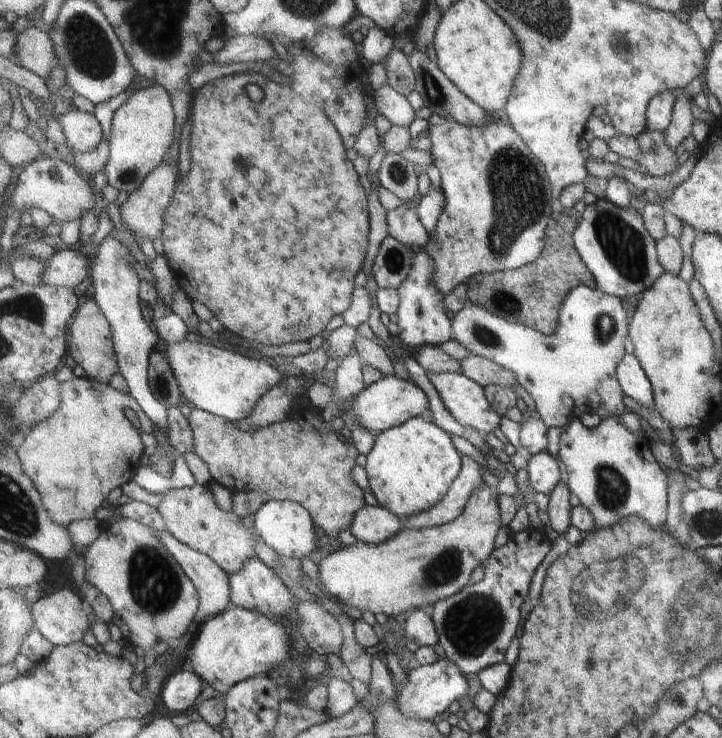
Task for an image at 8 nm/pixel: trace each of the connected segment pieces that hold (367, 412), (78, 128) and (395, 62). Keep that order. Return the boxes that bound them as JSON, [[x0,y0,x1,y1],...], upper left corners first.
[[350,376,431,433],[59,108,105,153],[387,48,417,97]]

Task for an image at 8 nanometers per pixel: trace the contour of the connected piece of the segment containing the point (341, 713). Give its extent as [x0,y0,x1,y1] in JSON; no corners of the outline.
[328,677,361,720]

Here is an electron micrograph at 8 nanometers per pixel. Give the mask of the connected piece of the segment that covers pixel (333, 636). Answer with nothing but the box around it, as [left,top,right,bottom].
[298,600,346,656]

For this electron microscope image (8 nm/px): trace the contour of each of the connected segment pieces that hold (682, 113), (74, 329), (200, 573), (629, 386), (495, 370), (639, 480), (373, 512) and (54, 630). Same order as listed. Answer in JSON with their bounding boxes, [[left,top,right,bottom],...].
[[665,94,696,150],[70,300,121,384],[154,530,232,623],[619,354,656,408],[462,354,520,389],[560,418,669,529],[351,506,406,544],[34,588,94,647]]

